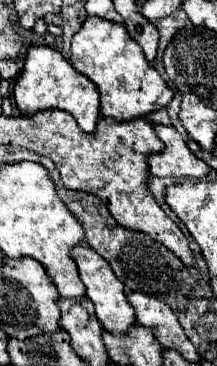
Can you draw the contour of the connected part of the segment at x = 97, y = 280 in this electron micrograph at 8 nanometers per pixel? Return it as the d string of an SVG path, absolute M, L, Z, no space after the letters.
M77 244L71 248L71 258L75 260L77 268L79 268L79 276L87 288L87 298L93 302L95 306L95 316L97 320L103 324L105 330L109 330L115 336L121 336L125 330L129 330L129 326L133 326L135 322L135 310L133 306L127 302L127 296L123 292L123 284L119 282L119 278L113 274L111 266L87 244Z

